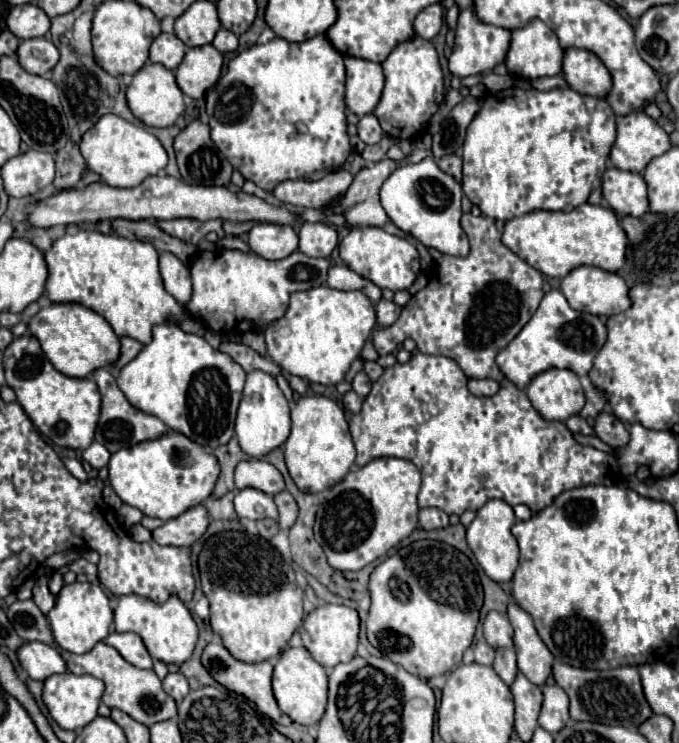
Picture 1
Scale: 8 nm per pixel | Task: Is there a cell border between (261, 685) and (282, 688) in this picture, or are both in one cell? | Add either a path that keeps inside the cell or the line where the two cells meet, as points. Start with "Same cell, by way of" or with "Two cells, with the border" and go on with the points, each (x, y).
Two cells, with the border (273, 664), (273, 694), (281, 712), (288, 717), (289, 722)

